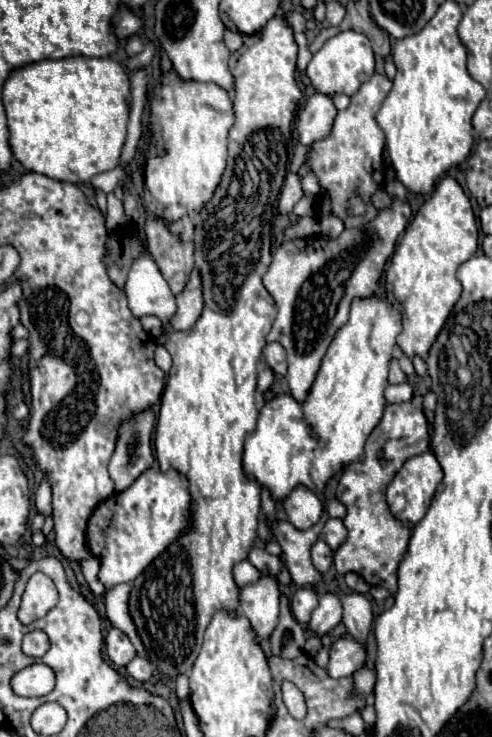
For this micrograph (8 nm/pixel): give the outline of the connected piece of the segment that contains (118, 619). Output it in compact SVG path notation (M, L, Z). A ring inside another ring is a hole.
M119 584L105 594L107 618L111 620L113 626L123 630L131 638L131 642L137 648L137 654L143 656L143 644L139 644L139 636L135 632L135 626L131 624L131 616L127 616L127 596L129 596L129 584Z

